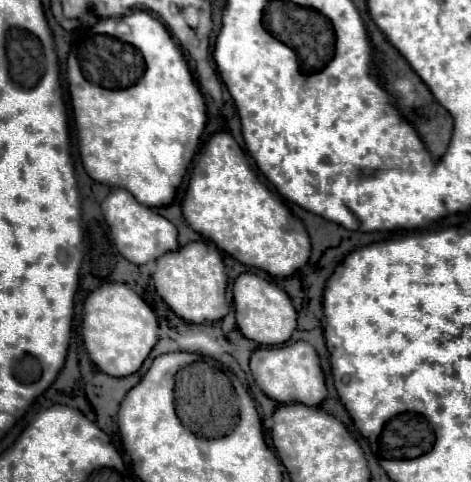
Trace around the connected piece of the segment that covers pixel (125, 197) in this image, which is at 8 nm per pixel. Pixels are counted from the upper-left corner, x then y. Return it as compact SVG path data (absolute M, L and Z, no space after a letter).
M126 189L112 191L102 201L102 213L104 213L104 219L110 227L110 235L114 239L116 249L130 263L142 265L142 263L158 259L162 253L178 249L178 231L176 231L176 227L168 219L164 219L162 215L154 213L150 207L140 205L138 201L134 201L132 193L128 193Z

